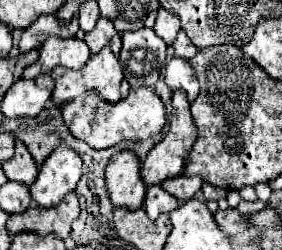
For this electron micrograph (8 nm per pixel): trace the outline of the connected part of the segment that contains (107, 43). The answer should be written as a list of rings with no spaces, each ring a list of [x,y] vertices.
[[[100,17],[96,27],[90,33],[86,33],[84,41],[90,47],[90,53],[98,53],[98,51],[102,51],[102,47],[110,47],[118,55],[120,45],[122,45],[122,37],[114,29],[114,25],[104,17]]]

